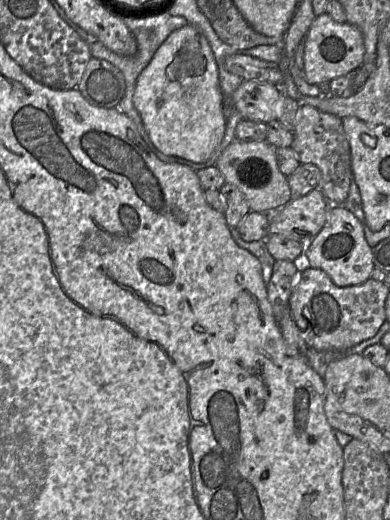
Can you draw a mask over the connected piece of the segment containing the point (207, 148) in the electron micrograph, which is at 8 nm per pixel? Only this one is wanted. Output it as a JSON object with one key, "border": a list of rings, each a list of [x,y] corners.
{"border":[[[186,25],[161,44],[137,78],[133,105],[151,145],[161,154],[203,163],[215,153],[226,131],[226,108],[214,53],[196,27]]]}

